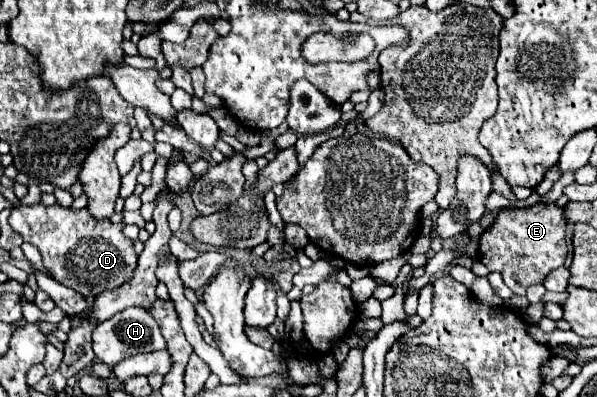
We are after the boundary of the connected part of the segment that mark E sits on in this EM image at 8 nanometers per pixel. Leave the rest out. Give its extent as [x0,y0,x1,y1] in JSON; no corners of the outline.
[478,203,568,295]

